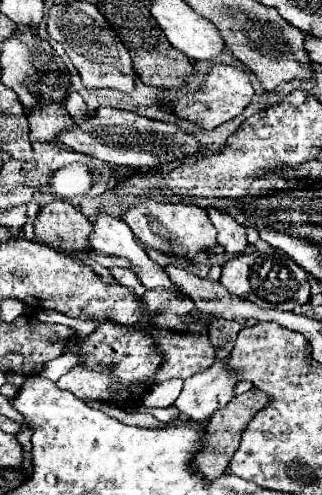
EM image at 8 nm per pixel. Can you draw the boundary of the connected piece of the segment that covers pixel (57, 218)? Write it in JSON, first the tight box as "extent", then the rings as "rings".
{"extent":[33,198,93,258],"rings":[[[55,198],[43,206],[33,220],[37,238],[55,250],[63,250],[77,258],[81,252],[91,248],[89,234],[93,230],[91,222],[83,216],[79,208],[71,202]]]}

